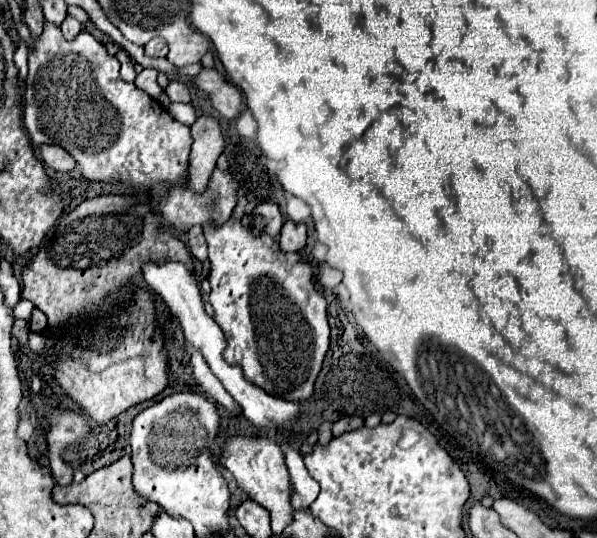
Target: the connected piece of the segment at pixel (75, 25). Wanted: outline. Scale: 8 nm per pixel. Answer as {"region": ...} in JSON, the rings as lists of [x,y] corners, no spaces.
{"region":[[[67,16],[65,18],[65,22],[61,24],[61,32],[65,34],[65,38],[75,38],[79,32],[81,32],[81,24],[75,20],[75,18],[71,18],[71,16]]]}

